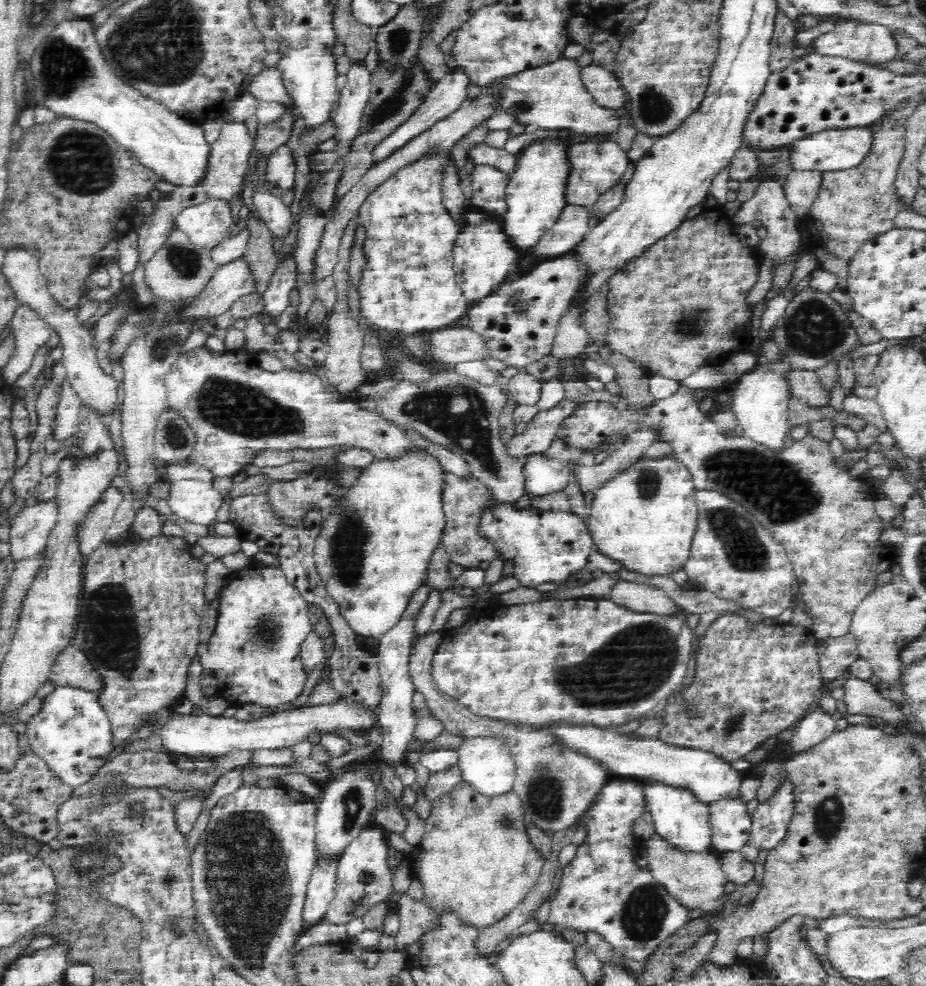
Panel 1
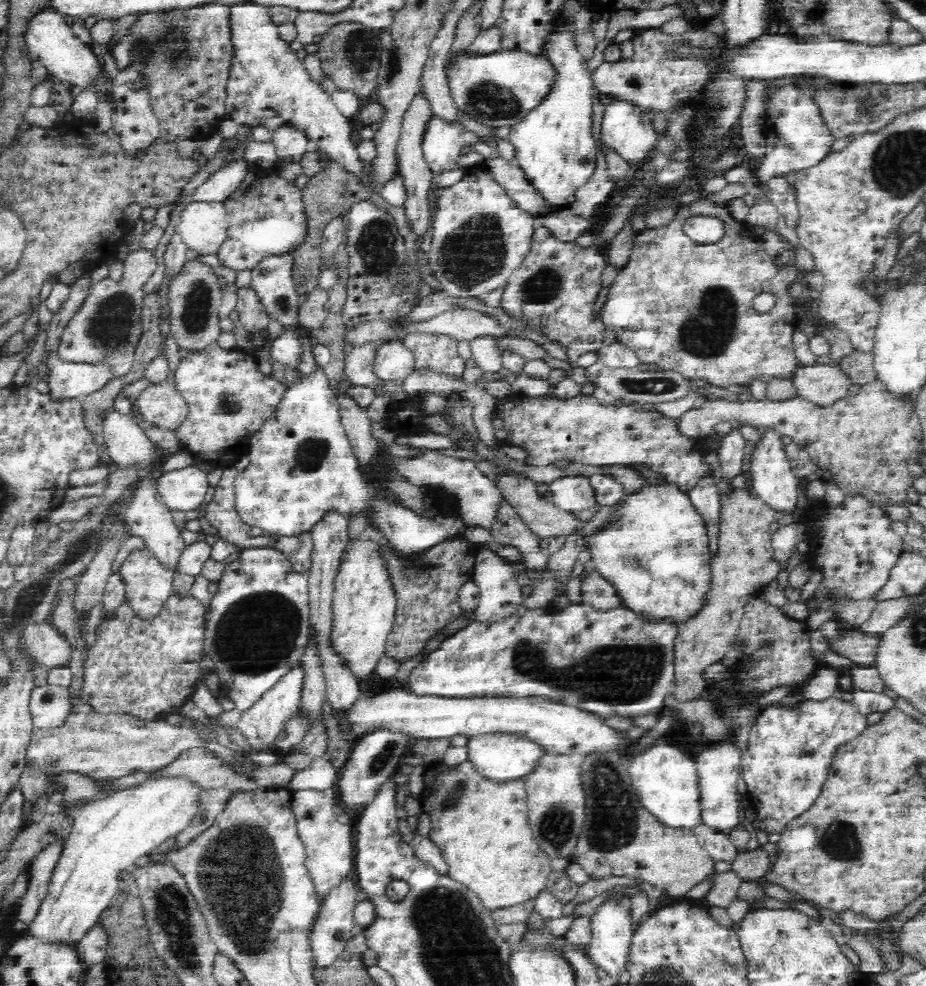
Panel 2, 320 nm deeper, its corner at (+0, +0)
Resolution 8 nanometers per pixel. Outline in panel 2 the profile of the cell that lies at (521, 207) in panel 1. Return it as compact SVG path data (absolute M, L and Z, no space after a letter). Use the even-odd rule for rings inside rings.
M562 12L562 20L558 22L558 28L554 26L554 36L551 36L551 44L547 47L546 58L550 59L551 62L557 67L559 73L559 80L555 85L555 88L550 95L538 106L533 112L530 112L522 122L516 124L511 128L510 134L508 136L508 140L510 144L514 147L514 163L517 164L524 172L524 177L526 181L528 181L528 185L532 188L532 191L536 193L543 200L543 210L542 214L558 212L562 208L568 208L569 204L573 201L573 196L576 194L576 190L581 188L588 182L591 178L592 174L594 174L594 169L597 162L597 147L595 146L596 141L592 136L592 125L593 125L593 101L594 96L592 95L593 81L591 80L592 74L589 73L587 68L587 64L582 61L582 57L580 57L580 53L578 53L578 49L576 49L576 45L572 42L572 34L569 32L569 28L565 26L565 20L563 20L563 12Z

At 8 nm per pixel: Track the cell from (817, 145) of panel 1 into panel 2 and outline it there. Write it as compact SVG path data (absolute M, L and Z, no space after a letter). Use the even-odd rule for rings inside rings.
M787 84L774 92L771 104L766 107L765 135L766 150L761 158L760 168L752 173L756 183L768 183L777 177L785 177L790 172L801 172L806 168L818 166L830 154L834 135L822 119L819 106L804 96L798 86Z

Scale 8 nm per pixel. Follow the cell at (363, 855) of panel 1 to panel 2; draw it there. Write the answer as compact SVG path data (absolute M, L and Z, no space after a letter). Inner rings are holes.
M353 868L342 878L338 886L331 888L328 894L321 898L321 905L309 938L315 967L330 966L345 950L346 943L353 937L350 930L355 924L354 906L358 904L358 892L360 891L356 869Z

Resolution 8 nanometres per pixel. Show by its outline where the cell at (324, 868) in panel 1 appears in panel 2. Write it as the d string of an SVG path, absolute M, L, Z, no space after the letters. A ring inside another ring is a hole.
M298 789L293 791L292 809L296 815L298 836L306 849L305 865L310 873L316 894L323 898L334 886L338 886L344 876L354 867L355 858L355 827L353 823L345 821L337 812L336 804L331 793L319 790Z

